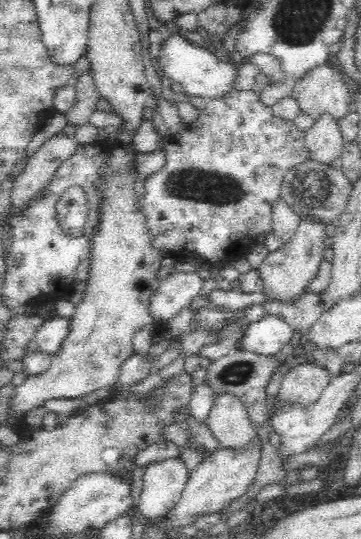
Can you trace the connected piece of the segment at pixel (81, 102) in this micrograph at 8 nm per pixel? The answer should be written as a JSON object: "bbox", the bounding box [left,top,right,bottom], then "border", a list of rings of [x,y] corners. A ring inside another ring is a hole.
{"bbox":[62,71,99,128],"border":[[[89,71],[79,76],[77,80],[73,81],[73,84],[74,101],[72,106],[62,113],[66,118],[67,124],[78,128],[79,126],[84,126],[90,114],[97,110],[96,102],[99,100],[99,96],[96,94],[96,87],[92,84],[92,77]]]}

